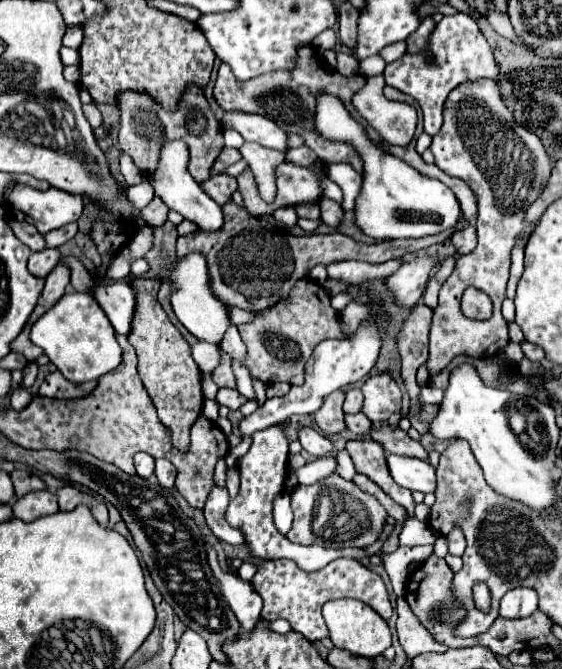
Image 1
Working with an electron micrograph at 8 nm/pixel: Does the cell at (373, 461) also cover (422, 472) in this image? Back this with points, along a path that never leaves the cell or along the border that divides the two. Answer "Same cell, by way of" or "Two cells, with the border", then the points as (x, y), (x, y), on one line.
Two cells, with the border (386, 453), (385, 460), (387, 461), (388, 473), (391, 475), (392, 481), (395, 481), (396, 485), (402, 486), (404, 489), (412, 491)

